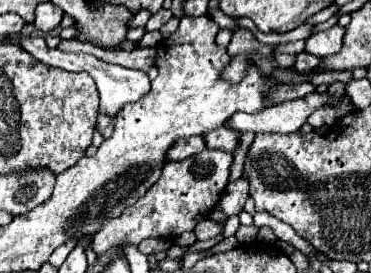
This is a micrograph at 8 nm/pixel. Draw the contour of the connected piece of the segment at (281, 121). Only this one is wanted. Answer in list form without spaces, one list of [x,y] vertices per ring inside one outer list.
[[[315,92],[293,102],[281,102],[281,106],[265,108],[257,114],[237,112],[229,118],[227,126],[237,132],[251,132],[251,134],[263,134],[263,132],[293,134],[305,124],[307,116],[325,102],[337,104],[339,100],[333,100],[329,94],[321,96]]]

